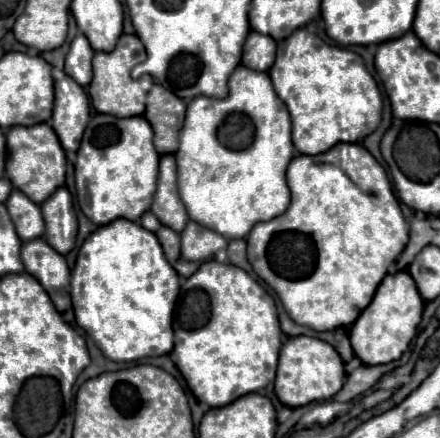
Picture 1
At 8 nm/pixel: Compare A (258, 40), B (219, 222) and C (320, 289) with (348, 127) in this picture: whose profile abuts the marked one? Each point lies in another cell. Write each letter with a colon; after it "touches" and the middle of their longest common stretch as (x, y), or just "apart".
A: touches (275, 56)
B: touches (285, 107)
C: touches (328, 150)

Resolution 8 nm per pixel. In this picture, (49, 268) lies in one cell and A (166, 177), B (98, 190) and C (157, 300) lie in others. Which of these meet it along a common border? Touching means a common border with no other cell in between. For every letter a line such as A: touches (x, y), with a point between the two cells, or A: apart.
A: apart
B: apart
C: touches (70, 289)

